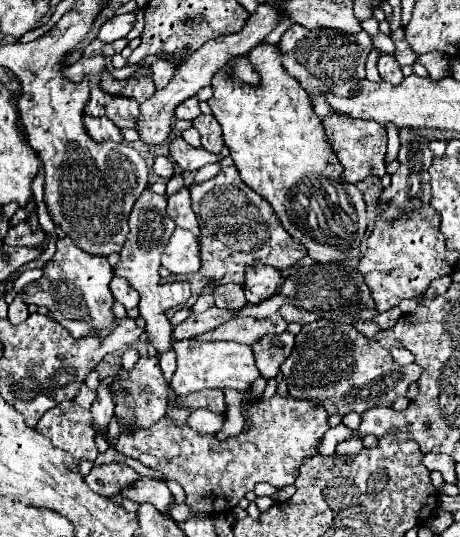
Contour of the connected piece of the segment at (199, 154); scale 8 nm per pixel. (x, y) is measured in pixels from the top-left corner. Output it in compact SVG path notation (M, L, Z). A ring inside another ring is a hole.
M176 136L176 138L170 140L168 150L170 150L170 160L174 160L174 164L178 164L182 170L198 170L204 164L214 164L220 158L230 155L227 146L224 146L220 156L214 156L214 154L210 154L204 148L194 148L194 146L186 144L180 136Z

